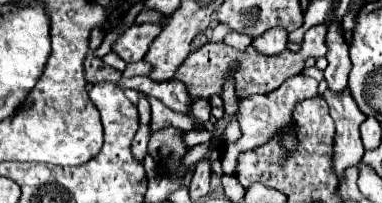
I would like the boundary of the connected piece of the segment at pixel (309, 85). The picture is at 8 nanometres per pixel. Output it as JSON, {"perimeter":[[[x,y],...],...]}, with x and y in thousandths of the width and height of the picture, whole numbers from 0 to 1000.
{"perimeter":[[[772,369],[757,399],[746,399],[746,419],[736,419],[725,448],[715,448],[704,468],[662,468],[662,478],[631,488],[620,537],[631,685],[592,719],[589,754],[579,773],[579,842],[589,862],[610,862],[626,754],[652,744],[652,734],[662,734],[673,714],[688,714],[694,695],[715,685],[715,665],[725,665],[730,626],[746,626],[751,606],[762,606],[767,517],[777,517],[777,498],[814,488],[814,478],[830,478],[830,399],[804,379],[804,369]]]}

